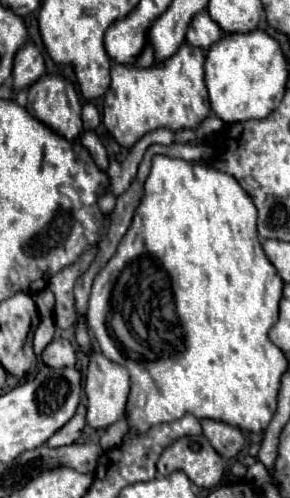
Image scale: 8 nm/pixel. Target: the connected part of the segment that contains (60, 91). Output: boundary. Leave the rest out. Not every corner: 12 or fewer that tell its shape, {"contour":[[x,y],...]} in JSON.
{"contour":[[61,75],[33,83],[26,109],[67,141],[83,131],[79,97]]}

